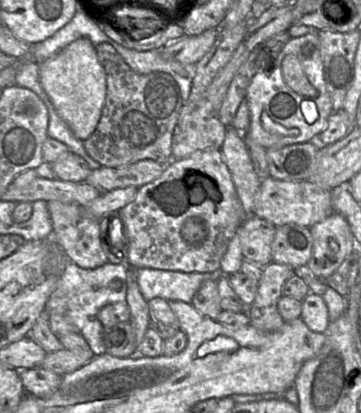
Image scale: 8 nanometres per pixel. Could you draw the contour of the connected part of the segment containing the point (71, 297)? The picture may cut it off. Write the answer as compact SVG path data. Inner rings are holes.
M69 260L58 278L55 290L46 303L45 312L47 312L47 315L64 315L69 322L79 328L80 334L86 340L95 356L105 354L102 342L104 326L98 320L97 314L106 305L126 301L126 274L127 264L107 262L95 269L84 269ZM112 280L122 282L122 287L119 291L109 289L109 283Z

